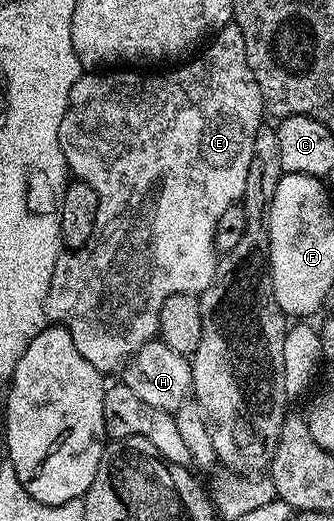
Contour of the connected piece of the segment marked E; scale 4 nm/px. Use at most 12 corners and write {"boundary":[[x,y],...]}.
{"boundary":[[225,24],[159,76],[94,70],[60,122],[96,192],[47,321],[103,374],[201,294],[260,86]]}

